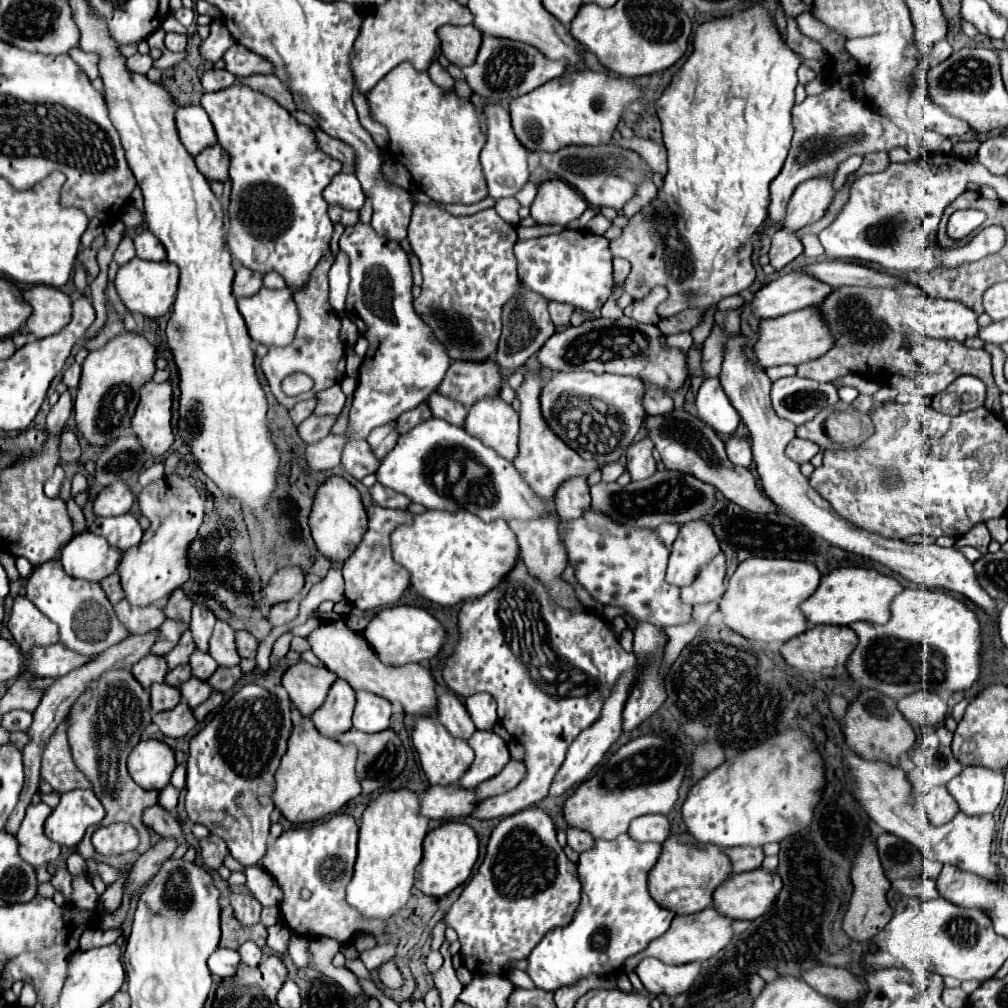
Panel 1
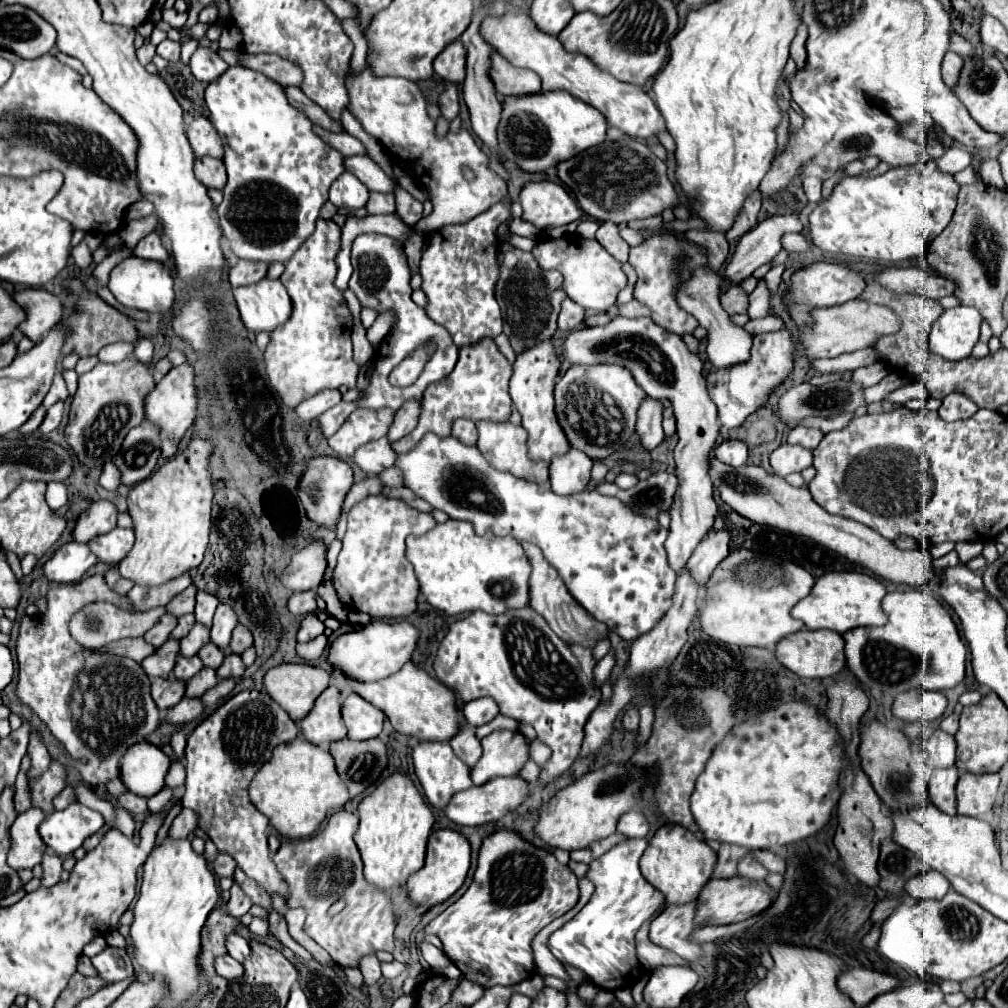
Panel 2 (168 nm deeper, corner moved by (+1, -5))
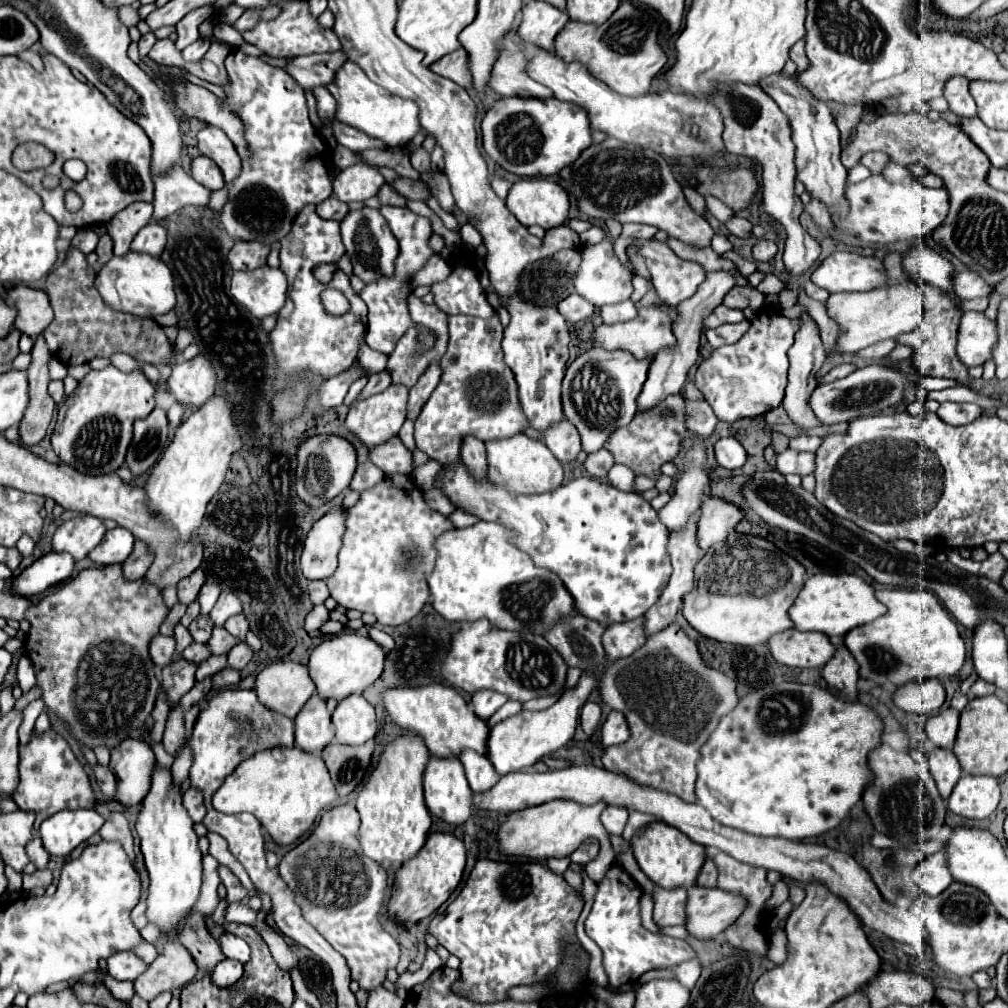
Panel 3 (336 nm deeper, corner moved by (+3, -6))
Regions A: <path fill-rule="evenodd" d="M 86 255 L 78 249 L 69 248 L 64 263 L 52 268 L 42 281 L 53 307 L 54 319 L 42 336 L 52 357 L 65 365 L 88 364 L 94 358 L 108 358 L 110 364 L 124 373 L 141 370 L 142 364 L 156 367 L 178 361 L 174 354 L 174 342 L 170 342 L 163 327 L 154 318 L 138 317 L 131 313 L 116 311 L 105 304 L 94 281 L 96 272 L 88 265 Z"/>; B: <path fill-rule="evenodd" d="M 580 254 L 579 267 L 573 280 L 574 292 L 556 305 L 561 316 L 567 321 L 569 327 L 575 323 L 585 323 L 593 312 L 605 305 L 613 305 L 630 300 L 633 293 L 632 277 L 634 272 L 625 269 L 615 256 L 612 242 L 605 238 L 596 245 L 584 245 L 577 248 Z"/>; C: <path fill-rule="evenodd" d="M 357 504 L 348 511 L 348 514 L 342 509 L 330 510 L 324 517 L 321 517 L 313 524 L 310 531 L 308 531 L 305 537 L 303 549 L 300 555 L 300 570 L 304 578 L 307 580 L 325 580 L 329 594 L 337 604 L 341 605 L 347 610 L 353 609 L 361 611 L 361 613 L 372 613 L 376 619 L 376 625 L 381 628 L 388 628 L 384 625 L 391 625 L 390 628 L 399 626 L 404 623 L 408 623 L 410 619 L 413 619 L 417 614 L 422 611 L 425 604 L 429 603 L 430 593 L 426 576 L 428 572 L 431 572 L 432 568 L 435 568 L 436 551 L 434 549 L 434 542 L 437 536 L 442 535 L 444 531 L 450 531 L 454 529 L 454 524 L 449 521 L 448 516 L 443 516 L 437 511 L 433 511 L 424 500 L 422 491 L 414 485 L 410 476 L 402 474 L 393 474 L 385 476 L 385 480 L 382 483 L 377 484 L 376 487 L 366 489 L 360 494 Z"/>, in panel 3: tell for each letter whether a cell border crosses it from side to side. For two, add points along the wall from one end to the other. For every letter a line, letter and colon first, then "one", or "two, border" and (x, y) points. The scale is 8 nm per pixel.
A: two, border (108, 358), (115, 351), (119, 351), (130, 354), (142, 363)
B: two, border (573, 292), (580, 294), (597, 309)
C: two, border (347, 514), (337, 552), (337, 563), (326, 580)

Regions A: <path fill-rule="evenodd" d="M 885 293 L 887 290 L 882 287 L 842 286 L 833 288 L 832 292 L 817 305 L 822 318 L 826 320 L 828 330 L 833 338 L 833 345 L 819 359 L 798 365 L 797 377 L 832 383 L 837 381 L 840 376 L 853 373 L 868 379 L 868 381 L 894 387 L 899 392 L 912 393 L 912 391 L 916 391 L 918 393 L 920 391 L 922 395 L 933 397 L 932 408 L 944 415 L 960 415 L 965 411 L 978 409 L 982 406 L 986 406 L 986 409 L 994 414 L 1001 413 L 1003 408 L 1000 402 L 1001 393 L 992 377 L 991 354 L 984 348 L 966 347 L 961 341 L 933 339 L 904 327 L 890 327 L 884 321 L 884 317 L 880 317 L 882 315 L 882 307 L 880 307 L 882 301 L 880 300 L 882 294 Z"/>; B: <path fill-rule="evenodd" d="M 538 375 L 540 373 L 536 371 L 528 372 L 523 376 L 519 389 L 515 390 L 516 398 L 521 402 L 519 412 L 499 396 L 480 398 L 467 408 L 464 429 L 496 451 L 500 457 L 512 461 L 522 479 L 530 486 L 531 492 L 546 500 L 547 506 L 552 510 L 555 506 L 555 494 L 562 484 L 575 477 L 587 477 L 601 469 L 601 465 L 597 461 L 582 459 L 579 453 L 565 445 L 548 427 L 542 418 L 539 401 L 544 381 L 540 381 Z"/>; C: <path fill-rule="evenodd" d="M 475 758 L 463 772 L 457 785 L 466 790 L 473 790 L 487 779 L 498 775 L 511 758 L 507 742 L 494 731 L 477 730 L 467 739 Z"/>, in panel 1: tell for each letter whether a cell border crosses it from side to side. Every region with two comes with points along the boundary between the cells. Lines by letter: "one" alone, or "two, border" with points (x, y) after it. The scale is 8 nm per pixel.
A: two, border (933, 398), (958, 376), (970, 374), (984, 384), (985, 405)
B: two, border (519, 412), (518, 452), (512, 461)
C: one

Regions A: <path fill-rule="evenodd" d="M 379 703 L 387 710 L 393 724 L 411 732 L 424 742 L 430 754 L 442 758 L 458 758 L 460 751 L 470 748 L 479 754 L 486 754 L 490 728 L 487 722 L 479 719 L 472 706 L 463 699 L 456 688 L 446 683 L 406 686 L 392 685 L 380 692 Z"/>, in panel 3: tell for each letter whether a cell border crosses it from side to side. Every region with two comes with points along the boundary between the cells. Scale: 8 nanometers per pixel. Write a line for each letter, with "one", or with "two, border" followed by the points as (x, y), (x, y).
A: one

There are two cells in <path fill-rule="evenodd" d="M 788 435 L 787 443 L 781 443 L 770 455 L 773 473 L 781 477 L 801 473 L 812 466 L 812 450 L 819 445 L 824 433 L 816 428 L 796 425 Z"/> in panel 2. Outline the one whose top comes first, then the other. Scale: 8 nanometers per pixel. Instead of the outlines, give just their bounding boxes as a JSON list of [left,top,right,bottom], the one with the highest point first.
[[787,425,824,451],[770,444,813,476]]

